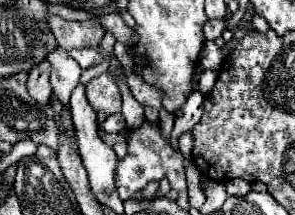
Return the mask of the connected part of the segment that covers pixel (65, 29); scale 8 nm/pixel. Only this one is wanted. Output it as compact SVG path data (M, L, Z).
M48 16L48 26L64 50L74 48L96 48L104 36L104 28L96 20L68 22L60 16Z

